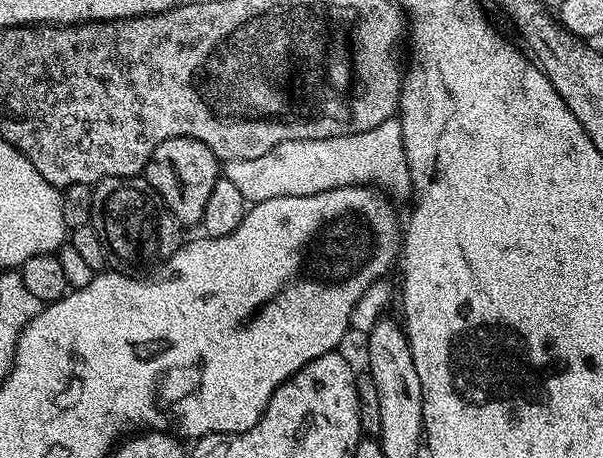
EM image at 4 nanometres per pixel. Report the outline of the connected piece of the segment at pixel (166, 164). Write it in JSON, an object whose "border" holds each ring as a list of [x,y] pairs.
{"border":[[[176,137],[155,147],[143,176],[151,183],[151,187],[155,187],[157,194],[165,200],[165,205],[182,226],[197,227],[203,219],[203,207],[207,207],[207,195],[211,195],[211,187],[215,187],[217,182],[219,162],[207,143],[199,143],[199,139],[190,137]]]}

